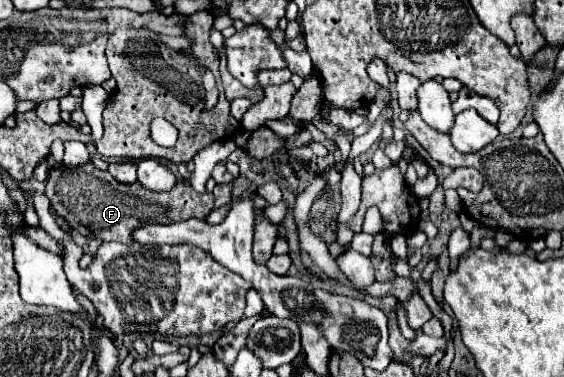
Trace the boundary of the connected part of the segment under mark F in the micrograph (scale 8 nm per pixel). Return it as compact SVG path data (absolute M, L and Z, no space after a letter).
M86 162L78 168L58 164L48 172L44 194L50 200L50 208L54 210L54 214L64 218L64 222L84 238L104 242L114 240L122 244L132 244L132 232L140 226L168 224L188 218L204 220L204 216L214 206L212 194L198 194L192 190L190 184L186 186L182 180L170 192L152 192L144 186L138 186L138 182L120 184L110 176L110 172L98 170L92 162Z

